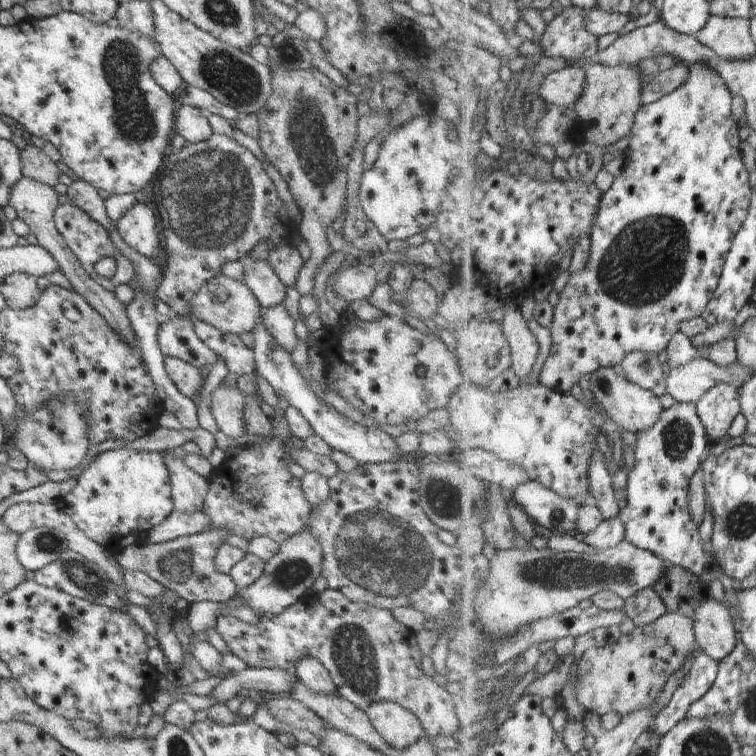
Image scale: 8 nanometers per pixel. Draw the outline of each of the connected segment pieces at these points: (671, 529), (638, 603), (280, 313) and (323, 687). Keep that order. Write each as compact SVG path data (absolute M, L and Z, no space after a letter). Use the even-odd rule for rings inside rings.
M677 403L673 408L666 408L662 418L650 430L640 434L635 448L635 463L627 477L628 505L621 510L621 516L628 526L628 541L639 548L650 550L660 556L669 565L688 568L697 576L702 576L712 567L715 557L713 542L704 542L700 536L700 524L694 522L690 514L690 480L702 467L712 447L707 427L700 418L699 407L693 403Z
M654 587L640 590L627 600L626 612L636 626L648 626L663 618L669 611Z
M283 304L270 306L270 308L264 310L262 320L264 320L266 332L278 342L278 346L288 350L288 353L296 348L296 344L298 344L298 338L294 331L296 322L288 314Z
M302 656L296 663L294 673L300 682L306 684L316 694L326 694L326 696L341 694L341 691L334 685L330 674L328 674L328 670L325 670L316 658Z

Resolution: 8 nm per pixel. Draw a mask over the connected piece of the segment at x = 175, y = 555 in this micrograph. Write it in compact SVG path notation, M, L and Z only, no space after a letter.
M218 528L197 536L182 536L157 544L148 542L141 546L130 540L124 544L114 560L124 570L141 571L147 574L152 580L176 592L182 602L189 605L204 601L226 603L236 595L238 589L229 575L216 570L214 558L228 534L232 532Z

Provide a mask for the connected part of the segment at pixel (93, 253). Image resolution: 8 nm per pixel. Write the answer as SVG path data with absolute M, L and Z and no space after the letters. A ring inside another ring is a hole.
M58 205L53 215L53 222L57 233L60 234L62 240L64 240L64 244L70 248L70 252L76 256L76 260L80 262L80 266L84 268L84 272L86 272L94 282L100 284L105 290L112 293L115 291L116 286L128 284L128 282L132 280L132 276L134 276L132 264L130 264L124 256L118 254L118 250L114 248L112 240L108 238L106 230L96 222L96 220L90 218L86 212L83 212L74 205ZM103 258L116 258L116 272L114 272L114 277L111 280L110 278L99 276L95 272L95 263Z

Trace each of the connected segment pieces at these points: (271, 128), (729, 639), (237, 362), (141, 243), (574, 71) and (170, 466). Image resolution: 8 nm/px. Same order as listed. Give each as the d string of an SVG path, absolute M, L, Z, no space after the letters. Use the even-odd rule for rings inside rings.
M270 63L267 66L271 70L272 93L266 100L264 108L256 112L261 132L259 143L267 160L284 178L302 214L302 223L298 226L298 232L310 247L310 258L300 268L295 288L301 297L308 295L310 297L314 290L315 275L333 252L326 230L332 227L334 220L347 208L347 167L352 160L357 138L358 99L314 67L286 70L282 66L272 66Z
M707 597L696 610L695 626L699 646L712 658L722 662L735 653L738 647L736 618L730 614L732 608L719 599Z
M194 320L196 336L226 363L228 371L237 377L256 371L252 349L246 348L238 335L224 333L202 320Z
M136 203L118 220L117 228L130 248L150 258L158 252L160 246L160 231L156 228L159 224L156 223L160 223L156 212L146 204Z
M587 65L566 67L550 73L538 94L547 103L571 107L587 92Z
M174 454L161 456L169 473L173 510L186 514L200 512L209 490L206 478L190 470L184 460Z

